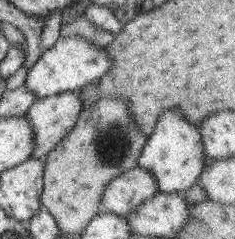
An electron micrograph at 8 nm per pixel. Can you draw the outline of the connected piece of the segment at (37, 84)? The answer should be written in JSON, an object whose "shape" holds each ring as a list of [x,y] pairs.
{"shape":[[[82,35],[59,37],[49,49],[44,50],[37,63],[27,75],[26,89],[37,99],[58,95],[64,92],[79,91],[108,73],[111,59],[105,47],[92,44]]]}

